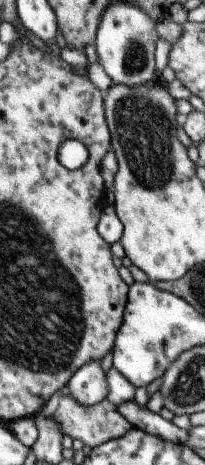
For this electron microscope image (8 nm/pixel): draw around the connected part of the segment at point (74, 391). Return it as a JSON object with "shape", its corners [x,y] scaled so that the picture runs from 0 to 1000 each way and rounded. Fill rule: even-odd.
{"shape":[[[488,776],[415,778],[327,822],[337,849],[390,869],[454,871],[517,856],[527,832],[512,800],[488,789]]]}

